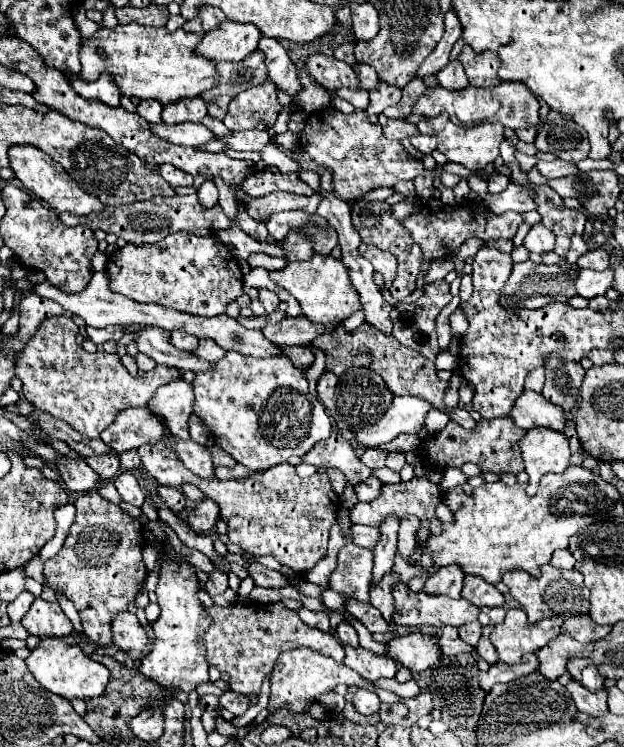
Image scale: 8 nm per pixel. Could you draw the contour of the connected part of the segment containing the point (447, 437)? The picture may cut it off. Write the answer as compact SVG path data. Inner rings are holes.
M510 415L506 417L496 417L496 419L482 419L476 423L472 431L466 431L462 425L450 421L440 433L436 433L432 439L422 441L422 447L432 459L434 465L440 467L460 467L466 461L476 463L482 471L492 471L492 473L512 473L516 475L518 471L524 469L524 461L520 455L520 449L516 443L526 435L524 429L516 427Z

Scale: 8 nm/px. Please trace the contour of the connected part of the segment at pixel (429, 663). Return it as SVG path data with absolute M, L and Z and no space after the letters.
M410 633L410 635L402 635L396 639L390 639L386 643L386 655L392 657L396 663L400 663L402 667L410 669L410 671L424 671L434 667L440 661L440 651L436 647L436 643L432 641L434 635L420 635L420 633Z

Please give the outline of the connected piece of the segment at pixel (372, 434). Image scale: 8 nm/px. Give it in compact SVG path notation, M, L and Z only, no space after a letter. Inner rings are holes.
M396 397L378 423L356 433L356 441L368 449L390 443L400 433L418 433L418 429L424 427L424 415L430 409L432 405L420 397Z

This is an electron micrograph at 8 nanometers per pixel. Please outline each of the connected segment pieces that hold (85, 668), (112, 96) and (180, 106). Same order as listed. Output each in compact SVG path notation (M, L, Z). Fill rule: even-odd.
M42 639L28 655L26 665L28 665L28 671L34 675L34 679L46 691L56 693L68 701L92 699L92 695L100 695L110 675L110 671L102 663L86 657L78 645L72 645L66 639Z
M110 73L100 75L98 81L84 81L80 77L72 79L74 91L84 95L84 99L96 99L102 103L108 103L110 107L120 105L120 89L114 83L114 77Z
M202 97L198 99L182 99L180 103L174 103L172 107L164 107L162 121L164 123L184 123L184 121L202 121L206 115L206 103Z

